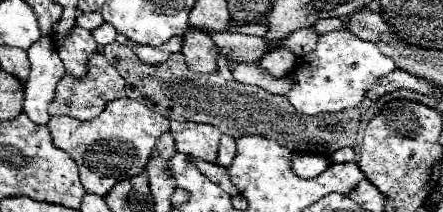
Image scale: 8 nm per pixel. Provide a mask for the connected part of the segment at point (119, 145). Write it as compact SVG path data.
M131 98L113 100L91 122L79 122L69 116L53 116L49 122L53 144L75 160L83 188L99 196L105 196L119 180L141 174L155 148L155 140L167 130L169 120L165 116L151 112L145 104Z

